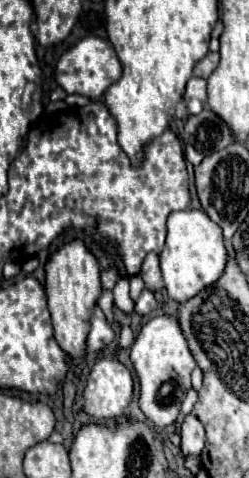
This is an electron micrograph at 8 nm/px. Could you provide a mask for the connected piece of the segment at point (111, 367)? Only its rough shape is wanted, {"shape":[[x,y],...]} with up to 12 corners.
{"shape":[[103,358],[87,376],[85,412],[121,418],[133,398],[131,372]]}

